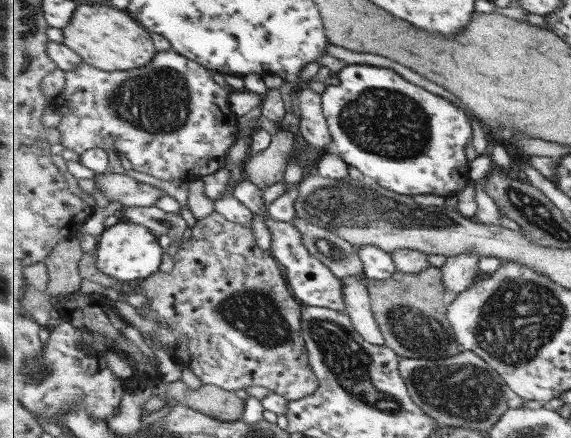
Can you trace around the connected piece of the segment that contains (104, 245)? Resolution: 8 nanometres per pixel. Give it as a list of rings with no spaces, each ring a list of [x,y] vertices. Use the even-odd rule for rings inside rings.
[[[122,221],[115,226],[107,227],[101,235],[99,245],[95,250],[96,266],[107,276],[122,282],[143,280],[143,278],[149,279],[150,276],[159,271],[164,251],[159,244],[158,236],[151,232],[150,228],[141,224]]]

